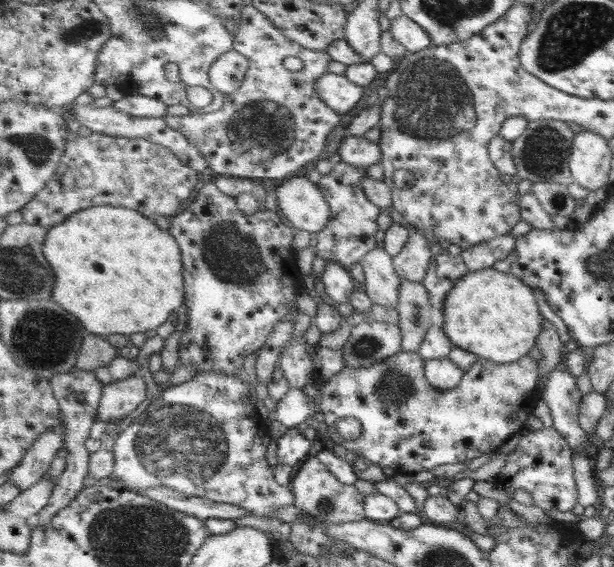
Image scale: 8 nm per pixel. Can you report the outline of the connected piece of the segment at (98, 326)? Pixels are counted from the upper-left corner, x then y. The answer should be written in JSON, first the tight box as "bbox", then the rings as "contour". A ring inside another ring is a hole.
{"bbox":[43,205,186,337],"contour":[[[99,205],[83,209],[82,212],[73,213],[66,221],[48,230],[43,252],[58,279],[58,281],[56,281],[56,289],[54,289],[54,301],[59,303],[64,309],[68,309],[70,313],[74,313],[74,315],[84,323],[84,327],[86,327],[90,334],[106,337],[107,335],[112,335],[112,333],[120,333],[129,336],[132,335],[132,333],[155,330],[158,329],[160,325],[164,325],[164,323],[170,319],[170,314],[174,313],[176,309],[180,309],[180,307],[184,305],[184,302],[186,302],[183,253],[181,252],[179,242],[176,241],[176,238],[169,230],[160,229],[156,221],[146,218],[146,216],[135,211],[135,209]]]}

